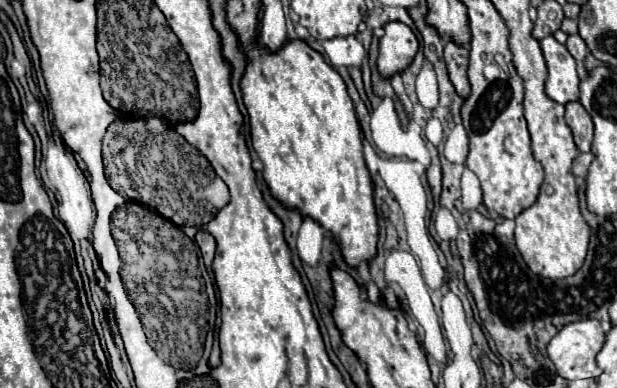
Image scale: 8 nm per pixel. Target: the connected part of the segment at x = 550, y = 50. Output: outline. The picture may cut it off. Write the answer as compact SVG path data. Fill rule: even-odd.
M553 36L541 40L541 50L547 62L547 82L545 92L551 100L559 104L569 104L579 100L579 78L575 72L575 58L567 52L563 44L559 44Z

